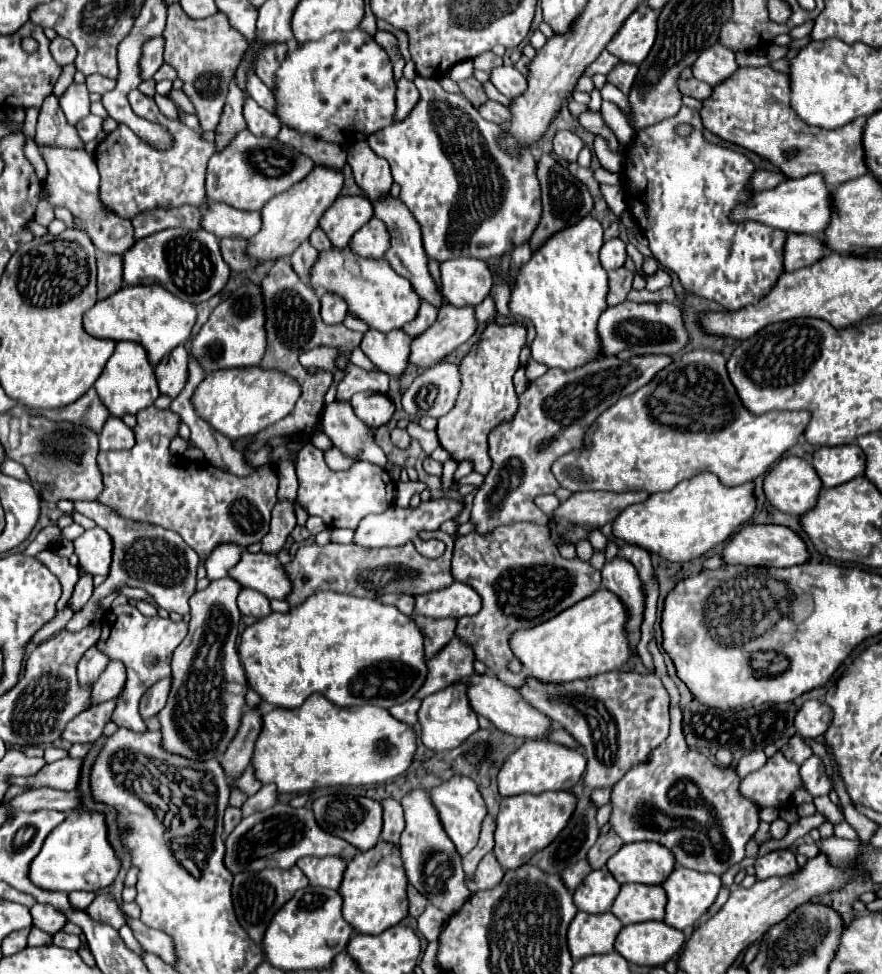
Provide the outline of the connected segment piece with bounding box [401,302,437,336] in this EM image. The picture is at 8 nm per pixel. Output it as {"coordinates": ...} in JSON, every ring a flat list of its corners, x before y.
{"coordinates":[[421,302,421,308,419,308,417,318,413,322,409,322,407,326,403,326,401,330,405,334,409,334,409,336,419,336,419,334,423,334,435,322,435,318,437,318,437,308,433,308,427,302]]}

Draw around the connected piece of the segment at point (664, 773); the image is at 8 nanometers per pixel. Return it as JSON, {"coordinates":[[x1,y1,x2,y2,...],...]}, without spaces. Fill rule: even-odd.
{"coordinates":[[654,637,648,644,648,650,653,658,656,675,661,678,671,696,671,734,649,754,647,762,633,766,613,786,613,814,609,822,623,838,623,842,659,842,669,852,673,852,677,864,697,872,711,872,721,876,745,858,745,844,759,828,761,808,739,794,741,778,735,774,733,766,721,768,701,752,687,748,681,730,683,716,679,708,679,690,667,674,664,658],[659,814,671,818,671,828,661,830,657,824]]}

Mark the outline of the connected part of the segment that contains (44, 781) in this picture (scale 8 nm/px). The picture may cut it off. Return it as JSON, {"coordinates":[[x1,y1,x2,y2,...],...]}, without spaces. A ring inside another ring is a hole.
{"coordinates":[[67,756,63,760,47,764,37,776,10,777,8,783,17,786,31,786,31,788,51,786,57,790,75,790,79,786,81,768,83,768,81,758,69,758]]}

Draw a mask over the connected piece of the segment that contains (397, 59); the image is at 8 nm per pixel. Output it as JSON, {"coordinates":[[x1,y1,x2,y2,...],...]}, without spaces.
{"coordinates":[[377,32,375,42,389,54,389,60,391,60,391,64,393,64,393,76,395,76,395,80,399,80,405,62,403,62,403,58,401,58,401,54,399,54,397,38,395,38,393,34,389,34,389,32]]}

